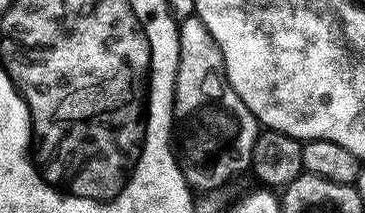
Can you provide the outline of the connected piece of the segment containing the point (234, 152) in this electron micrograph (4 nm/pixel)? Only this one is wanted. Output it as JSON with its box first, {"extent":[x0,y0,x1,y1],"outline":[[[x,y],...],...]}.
{"extent":[173,16,261,190],"outline":[[[196,16],[178,23],[179,27],[179,63],[175,77],[175,116],[173,119],[173,145],[179,167],[188,186],[199,190],[215,190],[226,184],[230,178],[238,176],[251,165],[253,144],[261,133],[259,121],[245,108],[245,100],[233,92],[225,72],[225,60],[217,40],[205,28],[205,24]]]}

